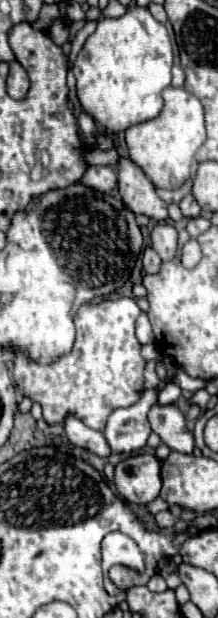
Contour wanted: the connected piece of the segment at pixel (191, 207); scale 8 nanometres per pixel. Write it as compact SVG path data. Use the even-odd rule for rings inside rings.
M188 193L188 195L184 195L184 199L180 201L180 211L182 211L182 215L184 217L198 217L200 215L200 207L198 207L198 203L196 203L196 199L192 197L192 193Z

